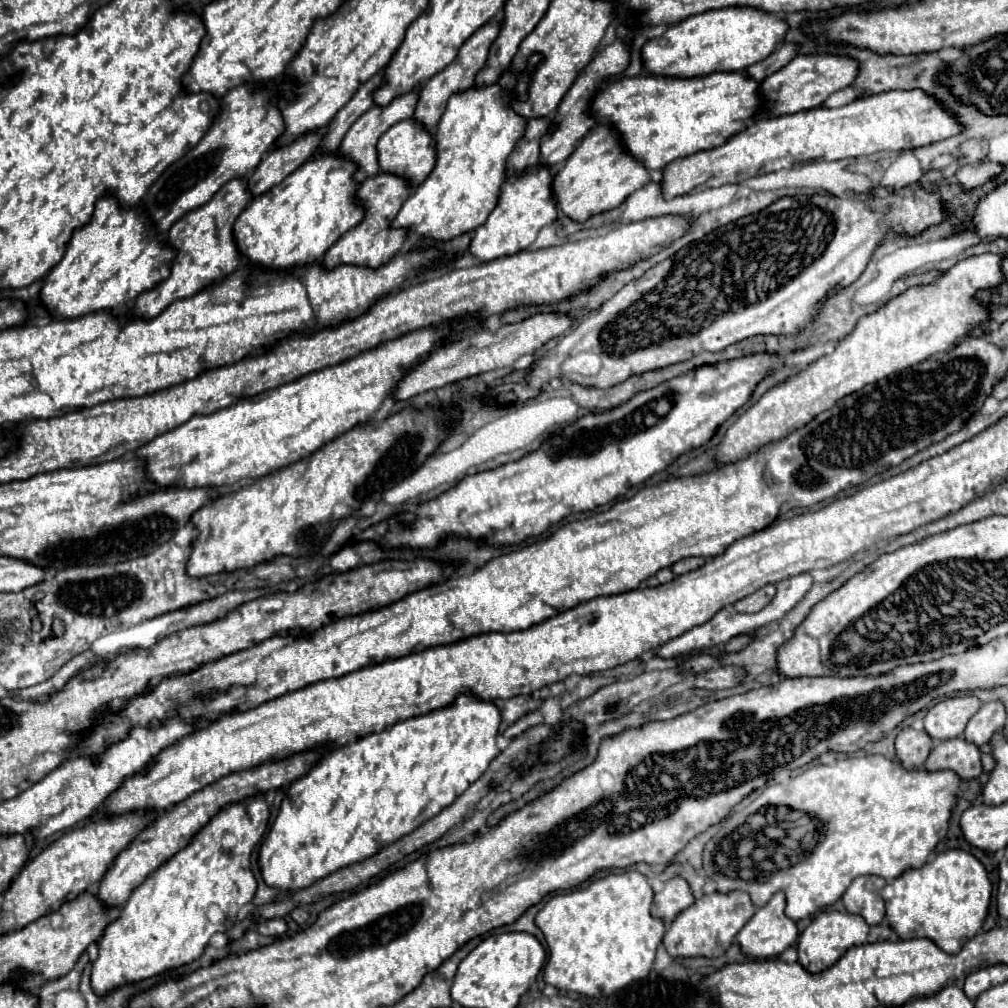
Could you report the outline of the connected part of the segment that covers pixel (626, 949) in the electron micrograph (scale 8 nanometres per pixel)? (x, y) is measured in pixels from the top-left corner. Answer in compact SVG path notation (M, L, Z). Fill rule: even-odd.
M638 871L610 873L604 879L592 881L588 889L584 887L580 891L552 897L534 921L536 927L544 933L544 939L550 949L548 965L544 967L544 981L548 985L554 985L558 991L576 991L588 997L608 997L634 981L646 979L652 969L656 949L662 943L666 931L664 923L650 915L652 897L652 887Z

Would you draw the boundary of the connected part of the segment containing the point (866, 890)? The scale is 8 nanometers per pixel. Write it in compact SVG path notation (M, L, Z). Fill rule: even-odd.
M864 875L852 881L842 895L848 913L862 915L868 925L880 925L884 921L884 901L880 897L886 881L876 875Z

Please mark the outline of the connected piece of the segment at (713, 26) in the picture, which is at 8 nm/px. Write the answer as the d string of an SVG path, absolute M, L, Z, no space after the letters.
M726 7L716 11L706 11L698 15L690 15L688 19L670 25L660 37L648 39L642 47L642 63L644 69L654 77L678 77L678 79L690 79L690 77L706 77L712 73L724 73L724 71L744 71L748 65L754 65L762 59L766 59L778 43L782 43L784 35L788 31L788 25L782 17L770 15L760 9L750 7Z

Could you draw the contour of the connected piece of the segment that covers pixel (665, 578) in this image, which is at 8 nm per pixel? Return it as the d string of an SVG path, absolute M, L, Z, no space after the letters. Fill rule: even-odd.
M662 569L662 571L658 571L654 577L650 577L650 579L646 581L646 585L648 585L648 587L656 587L656 585L668 583L668 581L672 581L672 579L674 579L674 573L672 573L670 569Z

